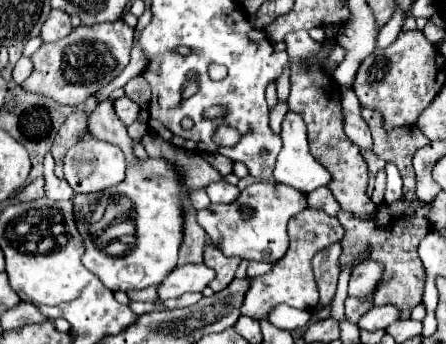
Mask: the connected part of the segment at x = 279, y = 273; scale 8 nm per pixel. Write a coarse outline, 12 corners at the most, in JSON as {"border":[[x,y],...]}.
{"border":[[323,210],[289,220],[289,250],[251,278],[241,314],[313,310],[311,258],[345,230]]}

